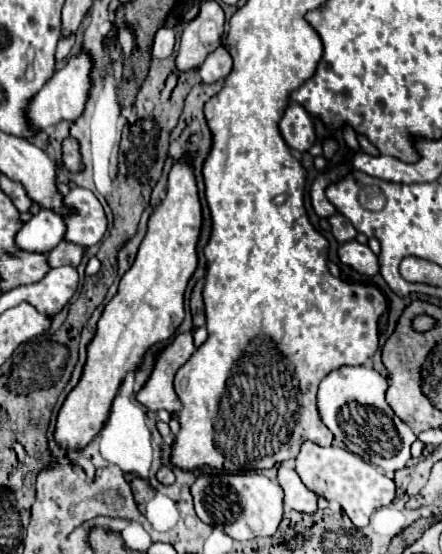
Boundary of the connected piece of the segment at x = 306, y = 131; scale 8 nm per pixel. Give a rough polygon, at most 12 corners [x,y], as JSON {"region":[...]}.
{"region":[[289,104],[279,122],[289,148],[305,152],[315,128],[301,104]]}

